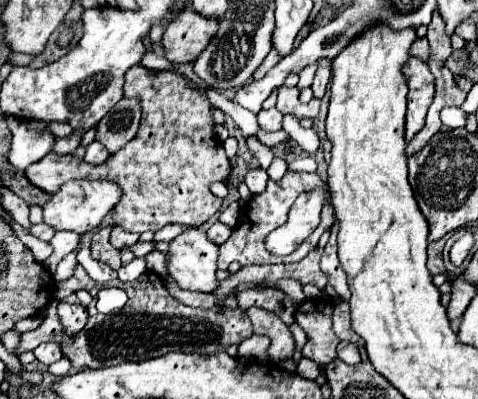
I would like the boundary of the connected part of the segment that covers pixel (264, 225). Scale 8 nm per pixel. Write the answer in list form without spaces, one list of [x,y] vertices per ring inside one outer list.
[[[286,171],[286,175],[280,179],[280,181],[272,181],[268,179],[268,185],[264,189],[264,193],[258,193],[258,195],[252,195],[252,201],[246,205],[246,211],[244,211],[244,217],[242,221],[234,227],[232,235],[228,241],[224,241],[224,245],[220,245],[220,255],[218,255],[218,269],[228,269],[230,263],[238,261],[240,265],[264,265],[264,263],[294,263],[294,261],[300,261],[304,259],[316,245],[318,245],[318,239],[322,235],[322,231],[326,227],[330,227],[334,223],[334,215],[332,215],[332,205],[326,201],[324,207],[322,207],[322,221],[318,225],[318,231],[314,231],[294,253],[286,255],[286,257],[276,257],[272,253],[266,251],[264,247],[264,237],[268,235],[268,231],[276,229],[278,225],[282,225],[286,221],[286,215],[288,215],[288,209],[290,205],[294,203],[294,199],[304,193],[304,191],[312,191],[312,189],[326,189],[326,183],[316,175],[316,173],[298,173],[298,171]]]

